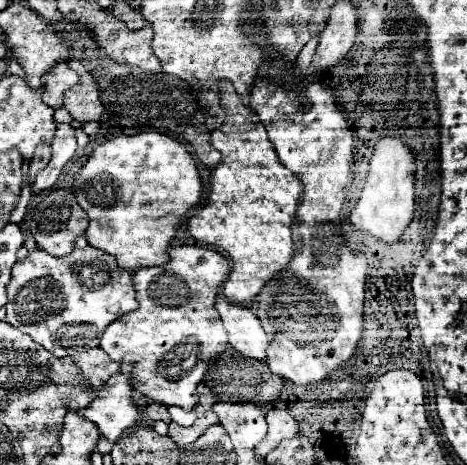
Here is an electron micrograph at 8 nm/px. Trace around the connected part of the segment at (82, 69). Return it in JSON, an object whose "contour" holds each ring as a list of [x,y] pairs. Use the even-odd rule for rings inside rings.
{"contour":[[[72,59],[69,67],[80,76],[79,85],[73,85],[63,95],[63,107],[69,111],[69,115],[81,123],[85,121],[99,121],[103,113],[103,105],[97,93],[97,85],[93,85],[93,76],[89,71],[89,62]]]}

